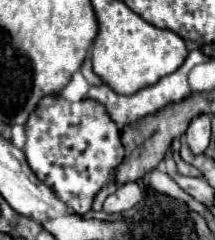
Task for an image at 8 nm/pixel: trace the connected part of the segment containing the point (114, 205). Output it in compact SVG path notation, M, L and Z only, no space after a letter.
M126 182L112 196L106 198L104 212L106 214L122 214L126 210L132 210L140 200L142 200L142 188L136 182Z

